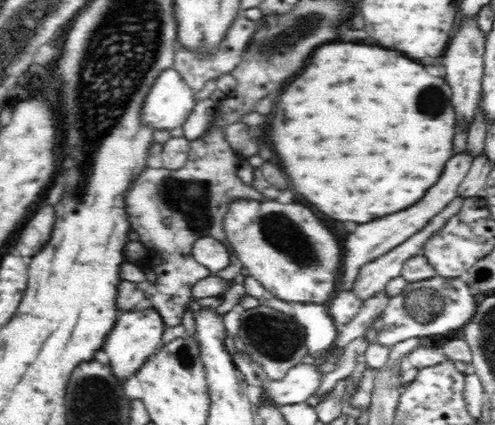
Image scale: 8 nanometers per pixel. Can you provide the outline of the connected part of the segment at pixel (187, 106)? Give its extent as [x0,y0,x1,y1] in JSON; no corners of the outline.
[140,69,196,132]

